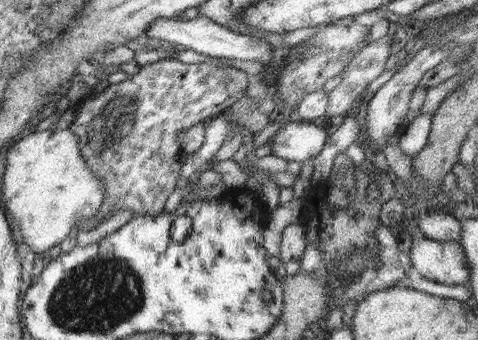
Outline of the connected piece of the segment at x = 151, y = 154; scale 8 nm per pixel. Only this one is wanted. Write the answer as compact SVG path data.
M165 58L159 60L158 62L153 62L146 64L140 67L140 71L137 74L130 75L127 79L117 83L117 84L106 84L105 87L101 89L92 90L87 96L82 98L76 104L72 104L72 110L74 112L74 120L70 124L70 129L73 131L73 134L76 134L80 139L80 151L81 154L86 159L86 164L92 168L92 171L102 180L104 186L106 186L106 191L104 192L103 204L99 211L97 211L96 217L93 220L85 220L85 226L83 226L84 231L91 231L93 228L99 226L99 223L103 221L103 217L112 212L112 210L132 210L134 217L147 215L147 216L157 216L162 214L165 202L167 198L175 189L175 184L179 180L181 164L181 152L182 148L178 141L178 134L181 131L187 130L190 126L195 126L204 122L209 116L223 114L225 109L228 108L230 104L233 104L235 101L238 101L247 90L247 85L249 82L249 76L243 70L237 69L232 66L218 66L213 62L205 63L193 63L186 64L177 59Z

